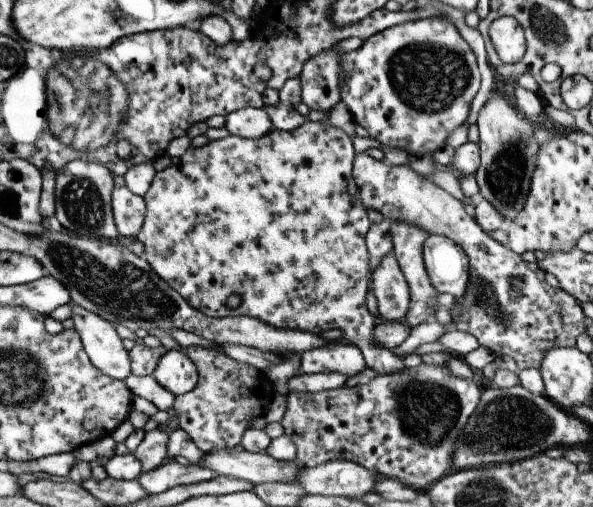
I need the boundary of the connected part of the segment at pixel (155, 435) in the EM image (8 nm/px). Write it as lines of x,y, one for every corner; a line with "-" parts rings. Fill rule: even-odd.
159,427
145,432
142,443
133,452
134,457
141,463
141,473
158,469
165,462
164,459
168,459
166,453
168,439
168,433

